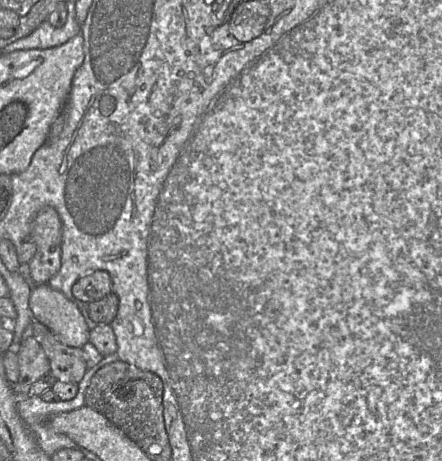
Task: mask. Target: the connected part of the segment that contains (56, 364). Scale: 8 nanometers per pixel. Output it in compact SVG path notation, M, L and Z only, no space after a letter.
M36 320L32 321L33 338L44 350L49 363L50 375L57 381L78 384L88 366L82 348L74 348L61 343L49 329Z

